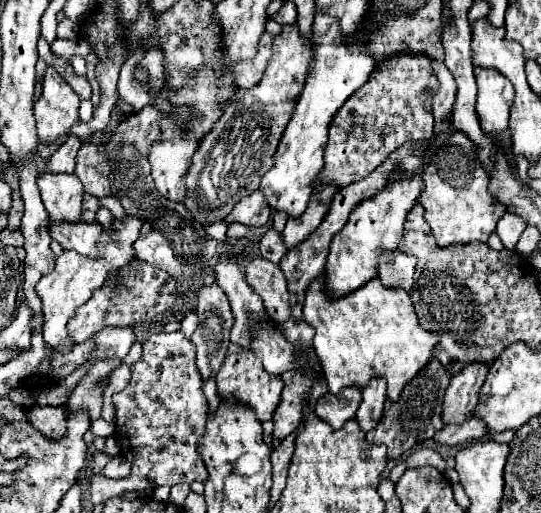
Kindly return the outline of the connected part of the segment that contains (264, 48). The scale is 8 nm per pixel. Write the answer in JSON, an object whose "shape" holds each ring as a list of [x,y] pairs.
{"shape":[[[264,32],[258,42],[258,54],[254,56],[254,60],[242,60],[242,64],[234,68],[234,84],[238,88],[250,88],[260,80],[266,62],[270,58],[270,46],[272,46],[272,36]]]}

